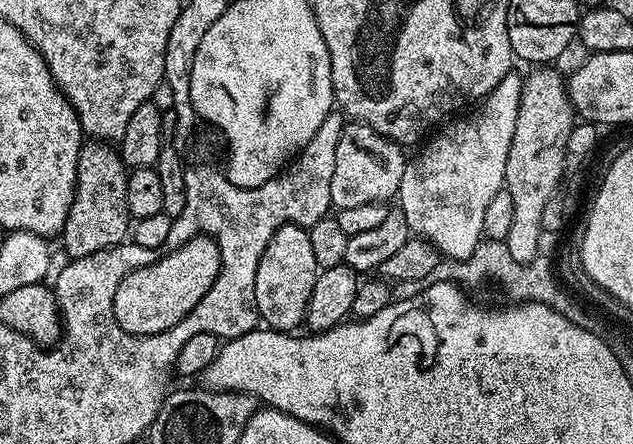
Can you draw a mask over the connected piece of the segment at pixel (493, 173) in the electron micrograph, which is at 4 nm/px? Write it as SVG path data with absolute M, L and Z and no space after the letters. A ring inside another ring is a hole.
M508 72L492 93L484 97L473 116L461 115L456 118L461 120L445 123L427 141L428 148L421 147L421 152L404 165L398 210L408 223L409 233L431 243L441 257L470 258L484 236L486 206L504 188L506 158L525 82L518 72Z

